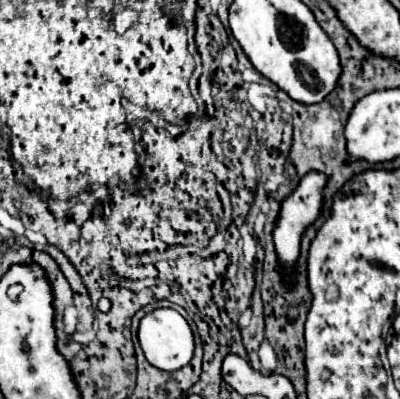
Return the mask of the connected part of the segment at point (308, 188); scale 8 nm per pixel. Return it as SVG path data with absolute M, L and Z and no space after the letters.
M307 173L301 183L297 185L297 189L283 201L281 205L281 215L279 215L279 221L275 225L275 231L273 231L273 239L275 239L275 249L279 253L279 261L285 265L285 269L291 269L297 255L299 255L299 243L301 243L301 233L305 231L307 225L311 225L317 215L319 215L319 207L321 207L321 189L325 185L325 175L323 173Z

